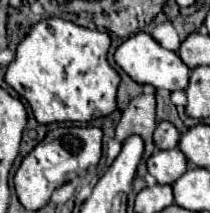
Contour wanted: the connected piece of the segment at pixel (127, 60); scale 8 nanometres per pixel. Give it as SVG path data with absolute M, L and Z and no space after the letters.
M139 31L131 37L127 37L115 51L115 61L121 69L125 69L129 73L129 77L137 83L149 83L155 89L167 89L167 91L175 91L175 89L185 89L189 83L189 67L185 67L185 63L181 61L181 57L175 51L165 49L163 45L159 45L149 33Z

